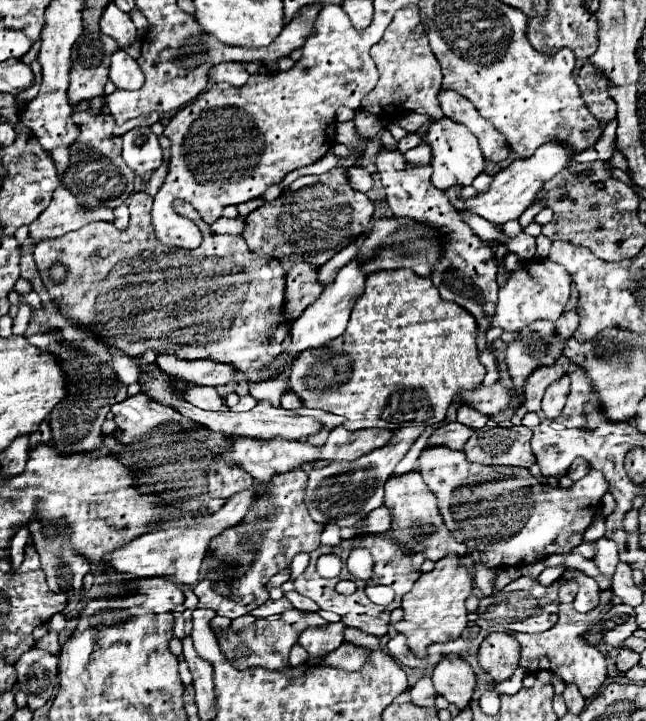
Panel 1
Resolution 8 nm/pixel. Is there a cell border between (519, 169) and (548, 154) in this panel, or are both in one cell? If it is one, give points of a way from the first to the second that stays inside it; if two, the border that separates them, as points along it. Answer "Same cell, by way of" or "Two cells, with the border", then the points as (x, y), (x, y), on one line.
Same cell, by way of (536, 166)

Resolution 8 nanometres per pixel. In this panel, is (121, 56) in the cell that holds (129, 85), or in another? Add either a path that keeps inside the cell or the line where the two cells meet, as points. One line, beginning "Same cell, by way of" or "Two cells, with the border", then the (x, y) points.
Same cell, by way of (122, 75)

